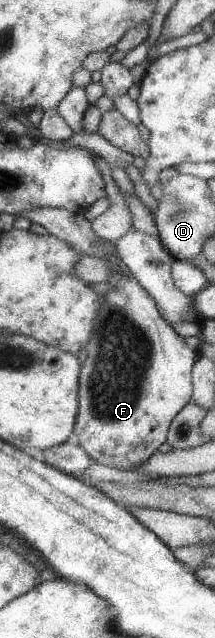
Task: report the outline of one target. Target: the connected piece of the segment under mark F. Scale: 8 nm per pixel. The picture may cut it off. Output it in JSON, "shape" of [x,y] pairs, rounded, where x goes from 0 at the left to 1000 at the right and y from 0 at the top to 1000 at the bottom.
{"shape":[[[172,324],[140,331],[98,331],[84,340],[121,340],[149,350],[181,350],[223,365],[312,378],[377,401],[498,403],[498,412],[526,425],[507,440],[474,451],[488,475],[451,491],[433,514],[433,528],[405,539],[405,563],[372,578],[363,607],[363,649],[344,679],[367,685],[377,699],[433,719],[572,738],[628,735],[674,726],[730,702],[772,691],[786,668],[805,655],[870,632],[893,629],[893,578],[926,560],[814,520],[744,492],[721,470],[647,447],[647,442],[567,417],[521,379],[451,371],[423,359],[391,332],[326,332],[293,326]]]}

